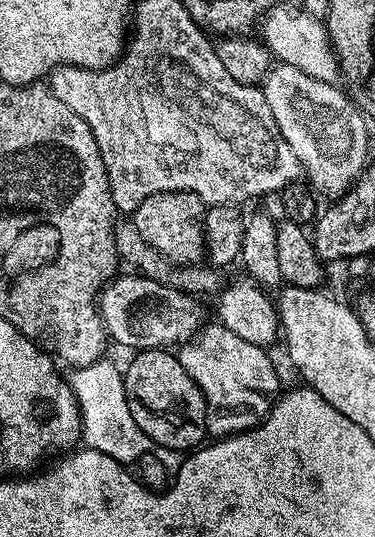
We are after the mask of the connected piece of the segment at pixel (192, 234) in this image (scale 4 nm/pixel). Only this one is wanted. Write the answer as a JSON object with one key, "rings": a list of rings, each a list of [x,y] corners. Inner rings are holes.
{"rings":[[[158,192],[137,206],[133,223],[141,238],[159,251],[161,256],[166,256],[172,265],[195,266],[205,256],[204,213],[203,201],[191,192]]]}

